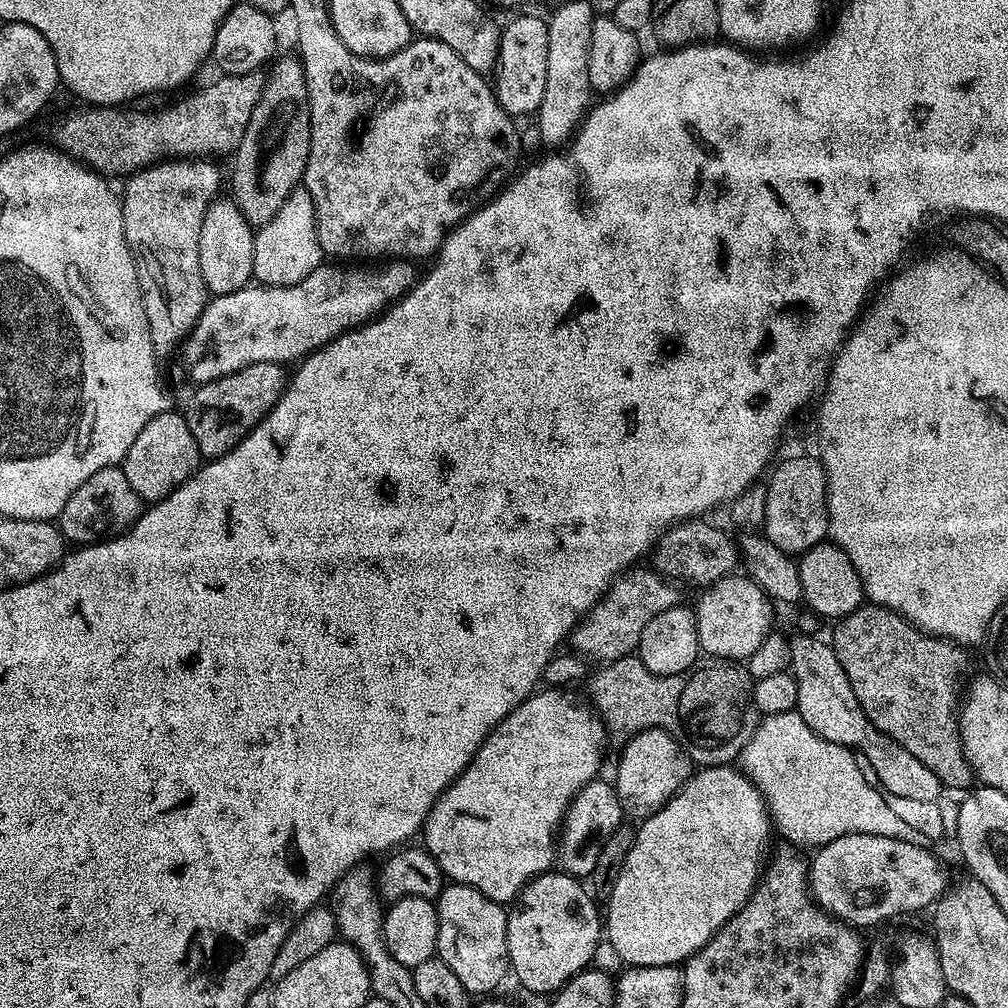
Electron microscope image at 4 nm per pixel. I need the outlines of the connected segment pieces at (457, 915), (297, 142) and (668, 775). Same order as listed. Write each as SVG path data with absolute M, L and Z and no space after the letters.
M455 882L445 883L434 903L438 914L438 959L446 962L454 974L458 974L458 982L466 986L468 993L495 993L492 991L503 982L504 975L507 977L510 972L506 946L507 911L478 890Z
M295 55L284 56L280 61L277 59L276 77L271 77L267 85L263 99L256 108L250 120L250 126L246 126L246 134L240 145L236 147L234 159L236 165L232 168L232 192L231 199L236 201L246 222L253 226L268 225L280 210L286 198L301 187L304 179L304 171L310 158L310 110L308 109L308 91L306 90L306 78L304 67Z
M645 728L643 732L629 735L627 740L628 745L621 750L616 764L614 787L625 817L637 816L637 821L643 822L688 783L694 765L680 743L661 728Z

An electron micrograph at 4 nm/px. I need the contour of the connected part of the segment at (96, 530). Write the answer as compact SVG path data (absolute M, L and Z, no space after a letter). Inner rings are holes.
M123 467L103 468L98 474L90 474L74 494L70 494L70 502L60 511L58 527L65 541L72 546L99 544L128 531L132 523L140 517L142 501L140 495L130 486Z

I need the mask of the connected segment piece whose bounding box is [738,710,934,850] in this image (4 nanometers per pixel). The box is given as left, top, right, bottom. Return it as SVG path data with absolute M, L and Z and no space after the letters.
M796 710L786 714L763 717L756 725L750 742L746 742L738 760L742 765L744 775L763 794L775 831L779 835L781 832L790 843L797 844L797 846L792 845L797 849L815 850L821 848L823 844L834 842L834 838L842 838L846 834L855 832L898 838L902 842L910 842L914 846L922 846L926 849L933 847L933 840L922 834L921 831L906 826L905 822L902 822L886 806L885 793L876 784L866 782L862 778L857 764L854 763L853 749L824 741L814 730L810 730L810 727L802 720L801 714Z

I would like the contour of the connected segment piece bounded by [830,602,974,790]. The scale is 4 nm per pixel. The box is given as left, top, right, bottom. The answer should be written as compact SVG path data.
M871 602L856 608L837 624L840 625L837 626L832 638L830 637L830 645L850 680L854 695L861 703L866 718L882 734L889 735L903 749L918 758L923 766L932 770L945 789L971 789L974 784L972 763L966 758L964 743L960 737L962 693L966 688L964 675L968 672L968 656L964 652L967 651L955 640L929 636L908 623L899 612L892 612Z

